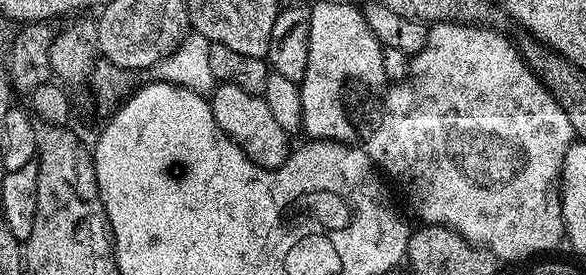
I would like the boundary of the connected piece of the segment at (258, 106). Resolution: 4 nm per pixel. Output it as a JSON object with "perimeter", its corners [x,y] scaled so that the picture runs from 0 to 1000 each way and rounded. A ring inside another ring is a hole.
{"perimeter":[[[372,305],[355,356],[360,404],[367,418],[367,447],[381,462],[381,476],[403,527],[435,593],[451,615],[473,615],[493,575],[497,553],[495,487],[462,418],[451,349],[428,345],[428,331],[413,331],[399,309]]]}

